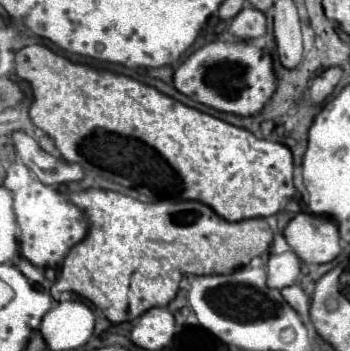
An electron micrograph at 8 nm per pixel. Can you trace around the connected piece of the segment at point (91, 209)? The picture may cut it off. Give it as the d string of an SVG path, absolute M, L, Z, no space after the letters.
M90 189L90 191L82 191L82 193L74 193L72 197L72 203L76 203L82 211L86 211L88 219L90 219L90 231L86 235L84 241L80 241L78 245L74 245L70 249L70 253L66 255L68 257L68 263L66 259L62 261L62 269L60 269L60 275L56 279L56 283L52 285L52 295L60 295L62 291L74 291L78 293L80 297L86 297L88 301L92 301L96 307L102 309L102 313L112 321L112 323L124 323L124 321L134 321L136 317L140 317L144 311L152 309L152 307L166 307L174 297L176 297L176 291L178 291L178 279L188 273L188 275L226 275L226 273L232 273L244 265L248 265L254 257L266 253L274 241L274 233L270 229L270 225L264 221L264 219L244 219L244 221L236 221L236 223L230 223L226 219L222 219L220 215L216 215L208 205L204 203L198 203L198 201L158 201L158 203L142 203L134 197L128 197L128 195L122 195L122 193L114 193L114 191L100 191L100 189Z

